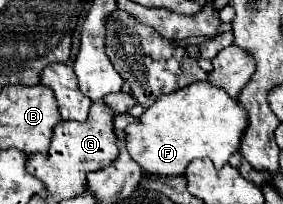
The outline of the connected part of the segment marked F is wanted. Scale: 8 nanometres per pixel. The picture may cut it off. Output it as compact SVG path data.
M195 81L189 87L177 89L169 95L161 95L145 113L139 123L129 125L125 145L131 157L149 175L183 175L187 165L197 157L213 159L213 165L221 169L229 157L239 149L243 133L247 129L247 111L227 95L223 87L209 81Z

